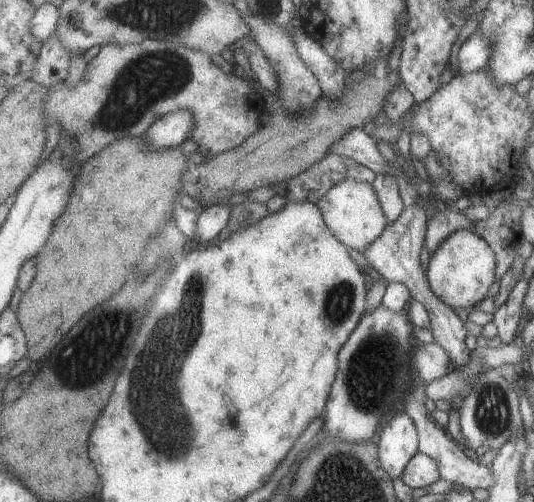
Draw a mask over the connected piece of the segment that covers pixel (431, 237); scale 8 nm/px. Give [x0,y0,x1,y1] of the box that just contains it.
[425,206,472,255]

